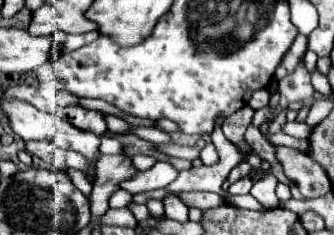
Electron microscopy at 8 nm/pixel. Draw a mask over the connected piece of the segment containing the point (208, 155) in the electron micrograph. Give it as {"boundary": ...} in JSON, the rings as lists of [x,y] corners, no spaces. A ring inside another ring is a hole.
{"boundary":[[[206,143],[206,147],[200,151],[200,161],[202,161],[204,165],[214,165],[214,163],[218,163],[218,151],[216,151],[216,147],[214,147],[212,143]]]}

